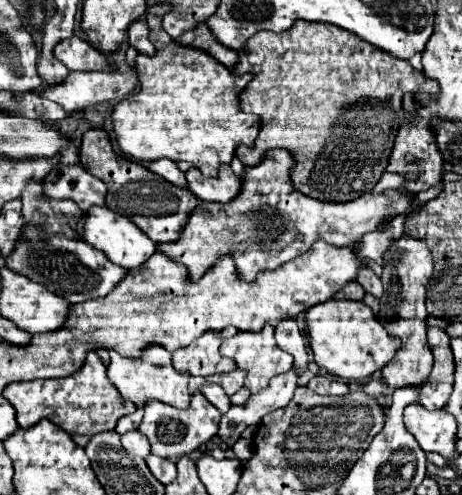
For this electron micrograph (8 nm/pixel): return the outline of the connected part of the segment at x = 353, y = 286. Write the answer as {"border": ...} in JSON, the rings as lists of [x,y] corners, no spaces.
{"border":[[[351,281],[341,291],[335,293],[335,299],[355,299],[355,301],[361,301],[363,295],[365,295],[365,291],[361,289],[361,285],[357,281]]]}

